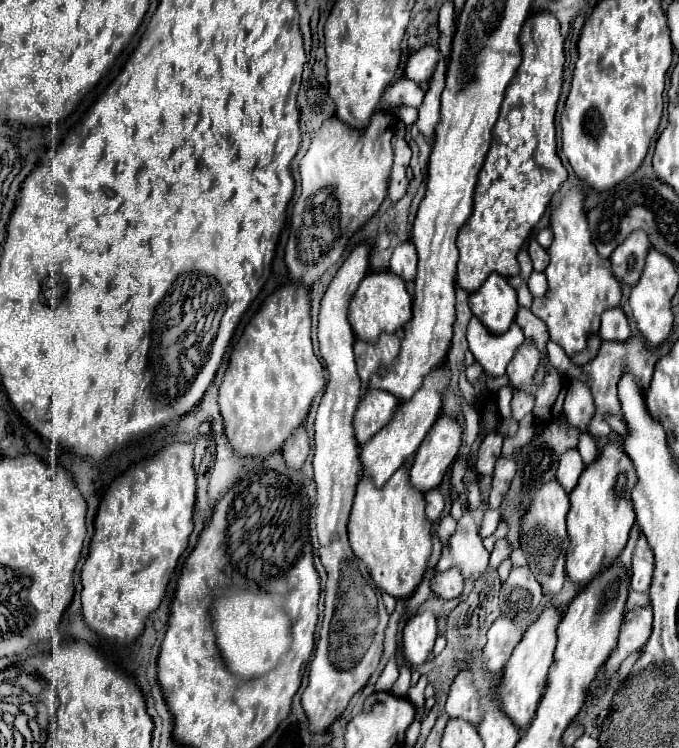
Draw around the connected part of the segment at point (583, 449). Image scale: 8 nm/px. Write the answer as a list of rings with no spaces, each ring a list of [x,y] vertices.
[[[582,433],[580,435],[580,443],[578,443],[578,451],[582,453],[582,459],[586,465],[594,463],[596,457],[598,457],[598,445],[596,445],[596,439],[590,435],[590,433]]]

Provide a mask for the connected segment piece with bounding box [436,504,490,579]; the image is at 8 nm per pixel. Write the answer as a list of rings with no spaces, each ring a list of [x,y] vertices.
[[[466,504],[466,512],[462,519],[458,519],[456,533],[448,539],[446,547],[442,549],[436,569],[446,571],[458,565],[464,577],[474,575],[476,579],[480,579],[488,567],[488,557],[490,553],[482,545],[482,537],[478,535],[478,525],[472,519],[469,506]]]

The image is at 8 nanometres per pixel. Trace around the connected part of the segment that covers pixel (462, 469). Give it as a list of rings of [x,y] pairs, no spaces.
[[[463,458],[455,461],[452,469],[451,485],[454,486],[459,496],[463,495],[466,491],[463,483],[463,478],[468,470],[467,461]]]

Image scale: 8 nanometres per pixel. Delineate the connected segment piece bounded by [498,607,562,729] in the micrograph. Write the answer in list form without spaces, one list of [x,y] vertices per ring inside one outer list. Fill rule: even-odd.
[[[546,607],[542,611],[542,615],[536,619],[536,623],[532,623],[528,627],[522,641],[516,645],[514,653],[510,655],[510,659],[504,665],[502,685],[500,685],[500,693],[498,693],[498,705],[500,705],[500,711],[504,711],[506,717],[520,729],[526,729],[530,725],[530,721],[536,715],[536,707],[544,695],[548,669],[554,659],[552,655],[556,649],[556,627],[560,623],[560,617],[562,617],[562,613],[558,609]]]

